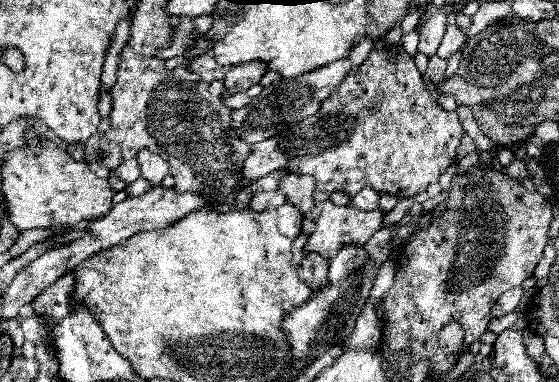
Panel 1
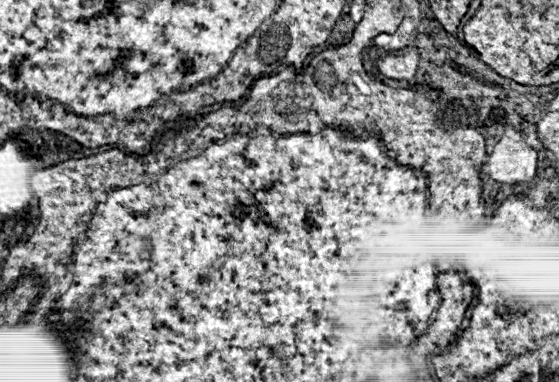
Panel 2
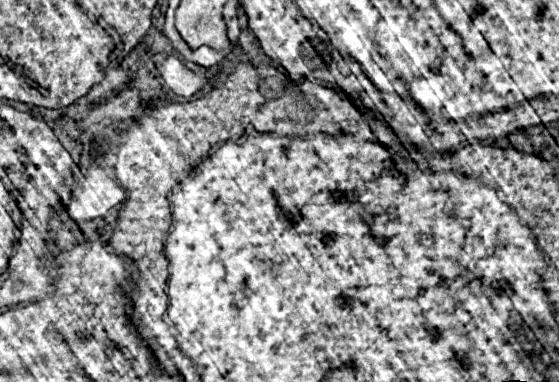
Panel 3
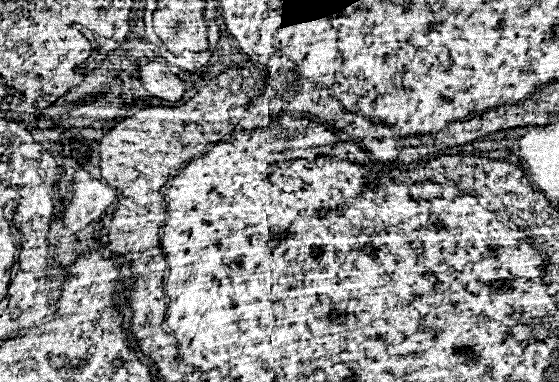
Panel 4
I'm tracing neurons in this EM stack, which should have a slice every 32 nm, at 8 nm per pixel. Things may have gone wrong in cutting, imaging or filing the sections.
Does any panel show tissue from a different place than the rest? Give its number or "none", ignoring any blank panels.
1

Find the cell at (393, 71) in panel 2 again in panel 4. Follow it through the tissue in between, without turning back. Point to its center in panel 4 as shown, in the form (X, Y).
(156, 80)

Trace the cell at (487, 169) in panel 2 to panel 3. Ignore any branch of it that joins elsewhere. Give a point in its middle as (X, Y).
(95, 194)

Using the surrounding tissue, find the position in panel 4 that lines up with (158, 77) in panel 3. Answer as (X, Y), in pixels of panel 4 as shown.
(141, 81)

